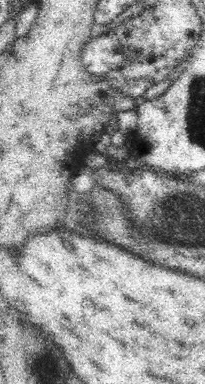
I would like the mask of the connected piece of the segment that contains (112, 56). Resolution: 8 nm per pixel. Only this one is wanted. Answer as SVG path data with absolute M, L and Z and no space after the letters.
M115 32L94 36L83 47L81 62L88 73L105 76L111 70L120 69L124 63L123 45Z

